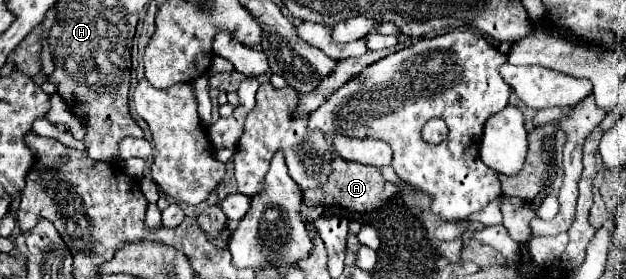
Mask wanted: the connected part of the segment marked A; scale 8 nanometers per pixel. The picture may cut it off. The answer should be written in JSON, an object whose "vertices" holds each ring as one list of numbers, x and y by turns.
{"vertices":[[339,157,333,161,333,165,335,165,333,173,331,173,329,181,323,185,323,189,317,189,317,191,311,189,311,191,303,193,303,203,307,207,319,207,319,205,333,207,333,205,339,205,339,207,349,209,353,213,369,213,369,211,379,209,387,201,387,197,383,193,385,179,383,179,383,175,377,167,343,161]]}

